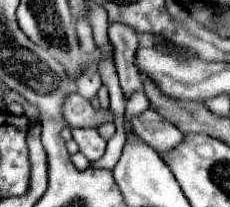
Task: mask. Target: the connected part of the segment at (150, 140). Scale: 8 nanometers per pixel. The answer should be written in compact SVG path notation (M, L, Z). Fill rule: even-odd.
M153 108L145 110L139 116L133 116L131 126L133 126L135 134L139 134L147 144L151 144L155 148L155 152L159 152L159 156L163 156L169 150L173 150L175 146L179 146L181 138L183 138L183 134L169 120L165 120L161 114L157 114Z

